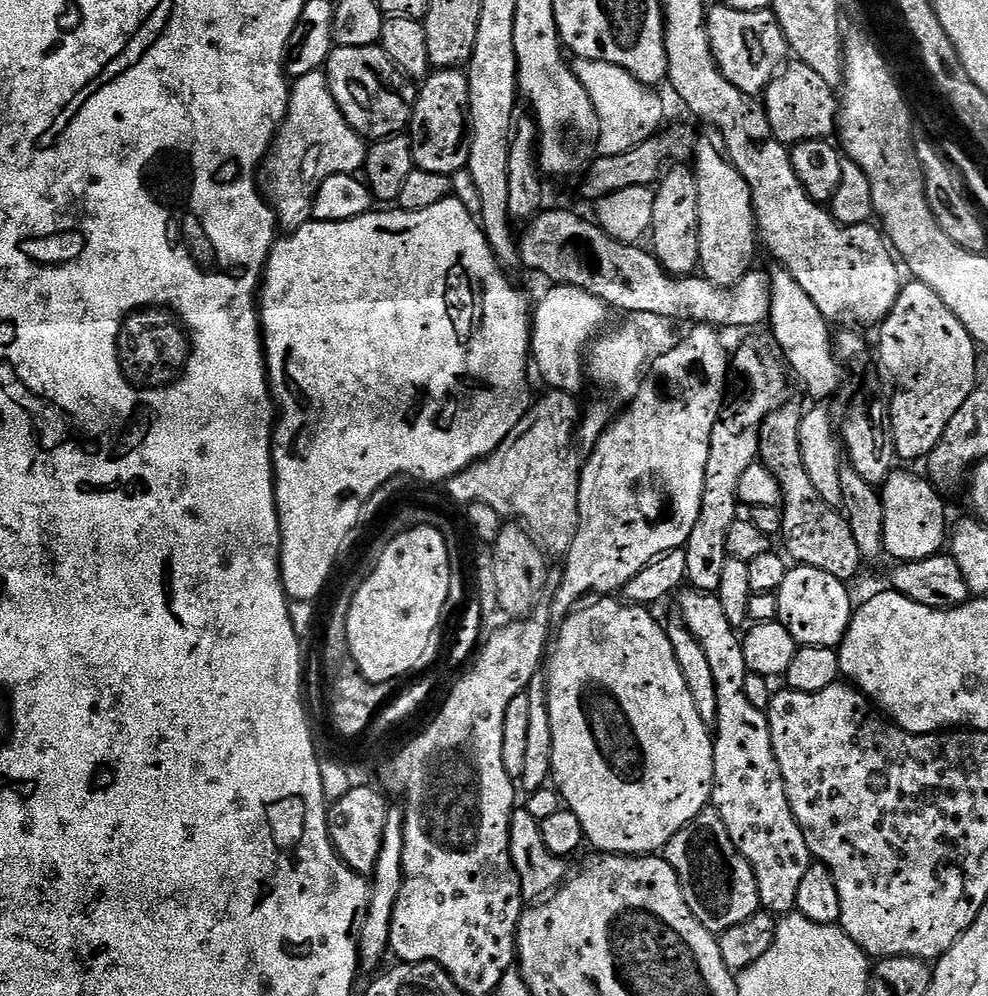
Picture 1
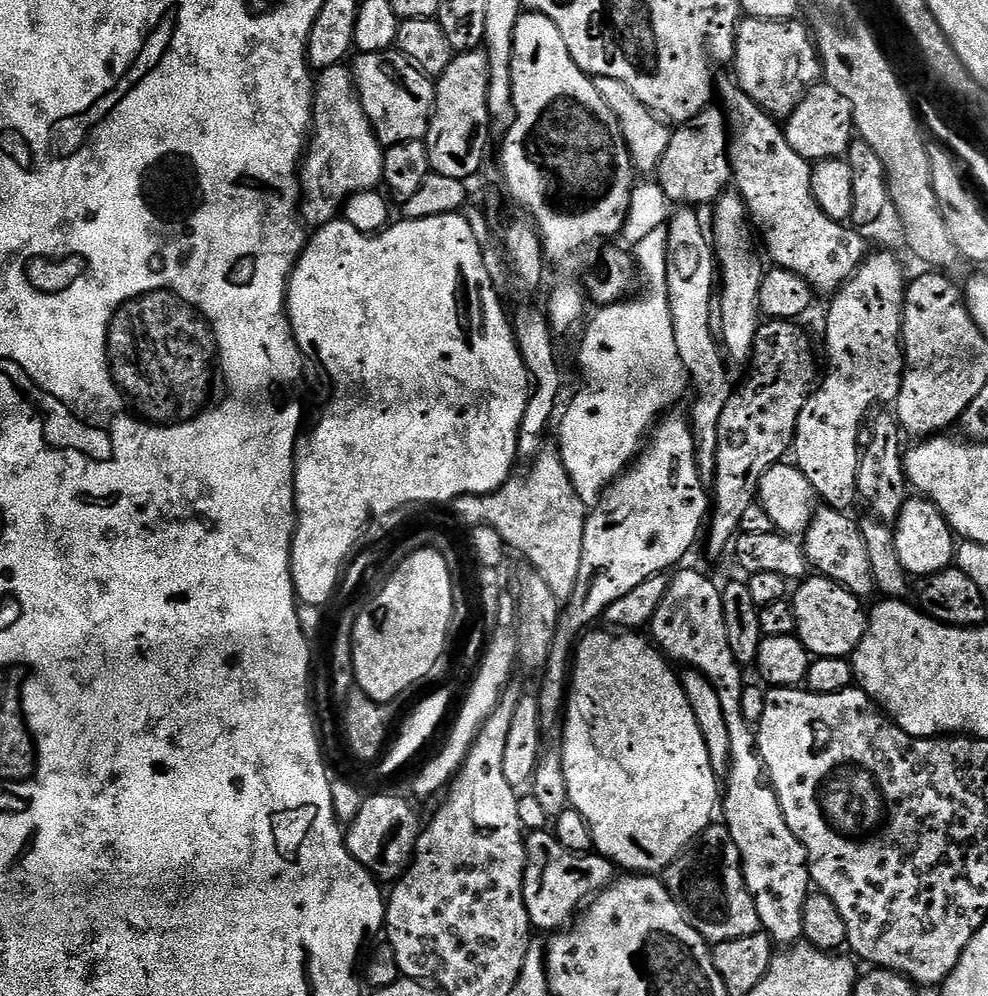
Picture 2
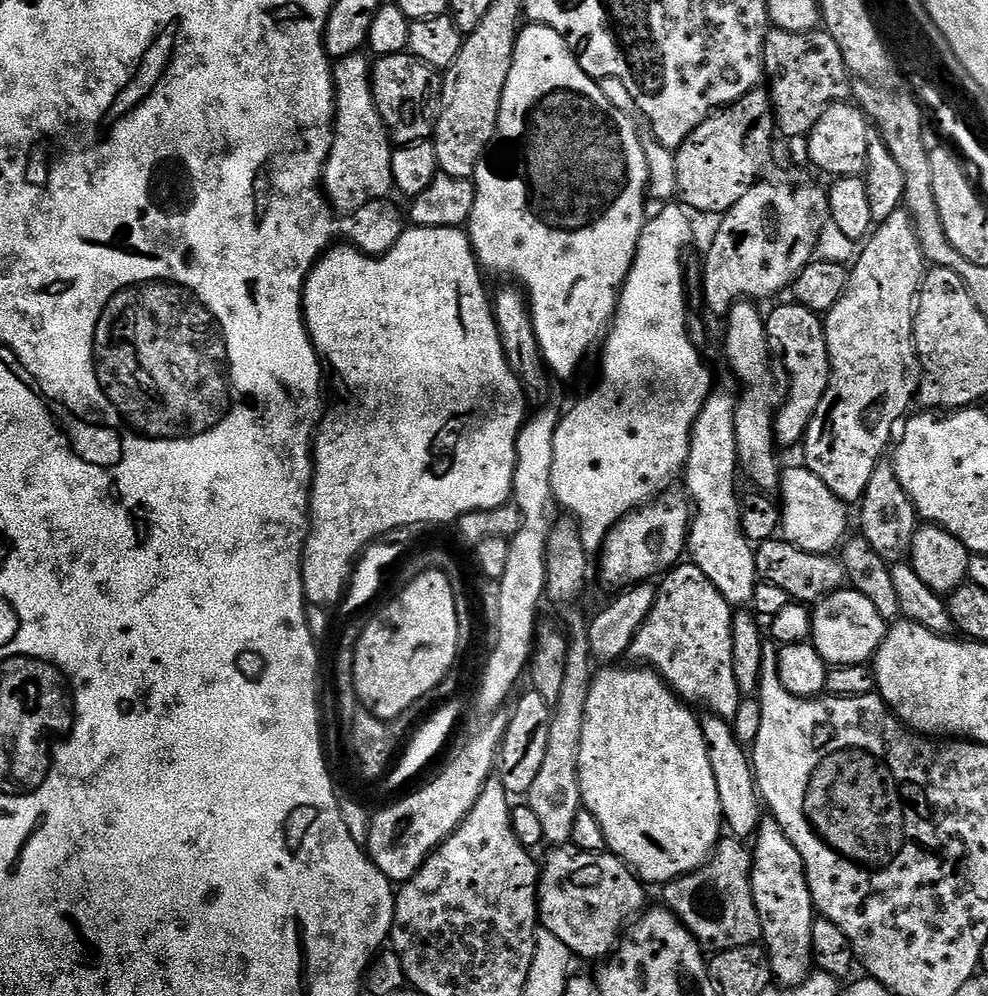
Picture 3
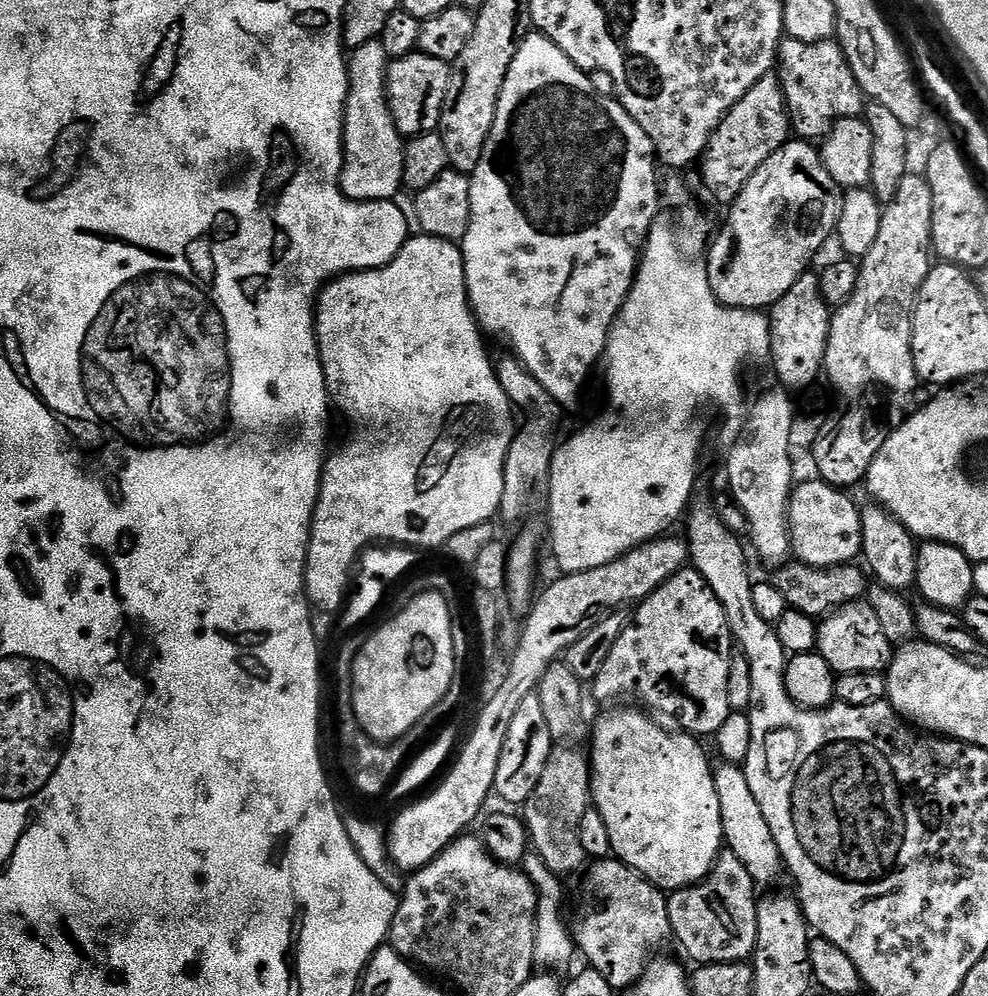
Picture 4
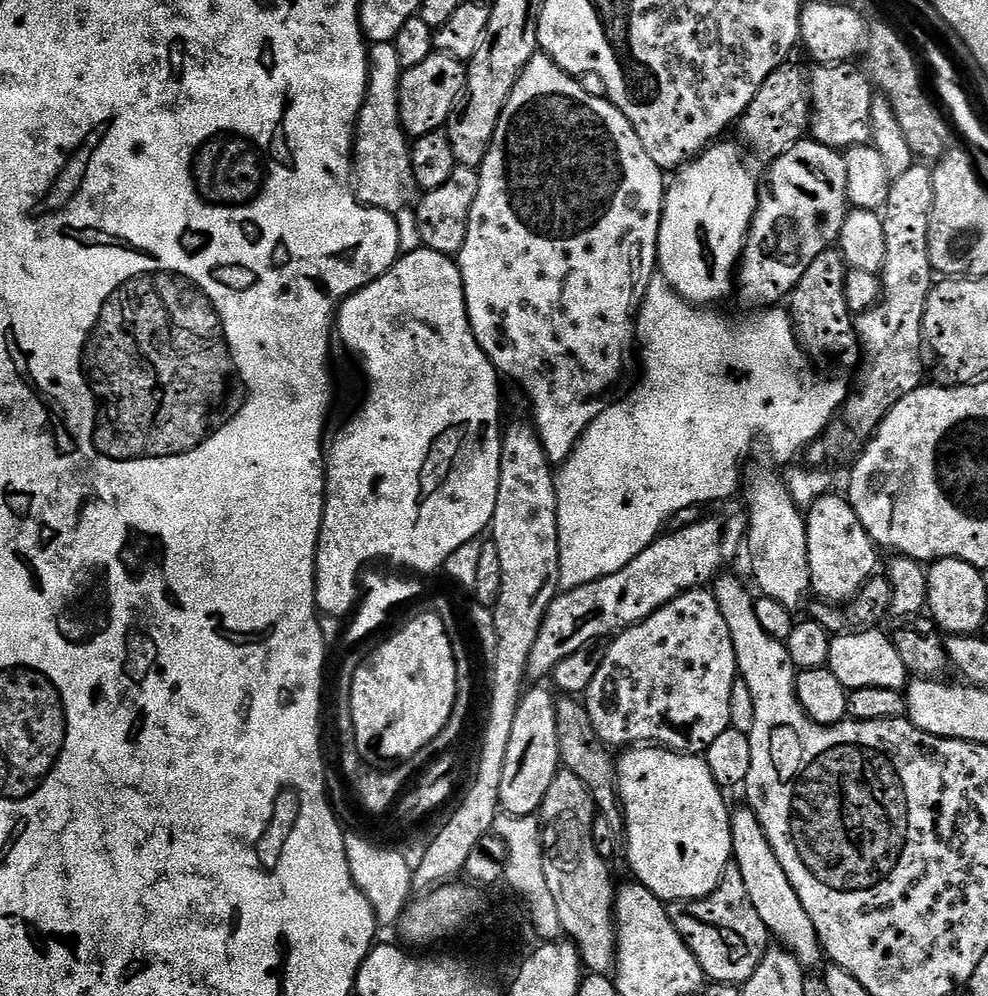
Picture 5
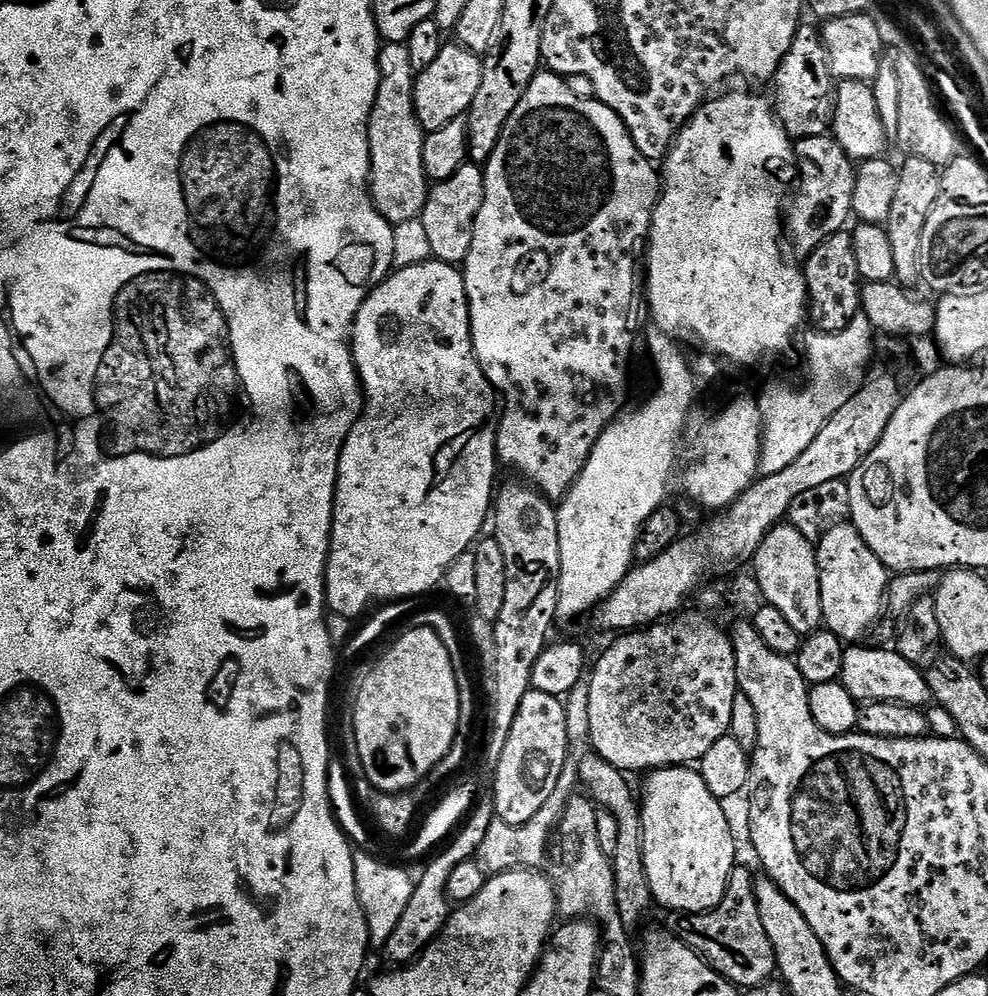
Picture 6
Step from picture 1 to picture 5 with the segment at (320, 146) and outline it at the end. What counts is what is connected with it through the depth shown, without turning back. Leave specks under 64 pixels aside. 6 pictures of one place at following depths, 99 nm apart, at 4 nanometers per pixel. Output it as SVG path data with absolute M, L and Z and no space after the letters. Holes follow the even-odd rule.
M395 43L372 44L368 62L368 93L356 119L354 141L354 191L363 204L398 213L417 195L409 137L400 124L400 78L405 68L398 62Z

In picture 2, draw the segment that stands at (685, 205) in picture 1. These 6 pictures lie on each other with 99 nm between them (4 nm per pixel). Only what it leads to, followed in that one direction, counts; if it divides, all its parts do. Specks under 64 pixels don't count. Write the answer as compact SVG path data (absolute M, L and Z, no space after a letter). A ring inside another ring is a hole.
M692 206L677 208L680 209L671 213L666 224L668 301L674 326L674 342L684 363L684 372L692 375L692 384L696 387L696 401L692 404L692 412L690 411L692 436L696 440L696 465L700 467L701 476L712 478L715 474L715 452L718 450L718 422L723 407L732 396L734 383L732 384L732 376L728 373L729 361L714 333L714 289L718 284L714 248L710 243L705 221L703 224L696 213L699 211Z

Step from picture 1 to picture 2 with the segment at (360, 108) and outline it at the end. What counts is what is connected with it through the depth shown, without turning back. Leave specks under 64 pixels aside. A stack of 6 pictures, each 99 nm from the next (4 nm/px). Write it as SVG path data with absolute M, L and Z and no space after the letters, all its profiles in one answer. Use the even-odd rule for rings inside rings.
M389 50L386 52L361 52L353 59L350 64L350 71L352 74L352 80L356 83L356 93L360 99L360 105L362 110L366 114L368 121L372 123L372 128L376 131L376 137L381 142L381 145L391 146L394 144L401 144L402 142L410 142L411 140L423 140L424 135L428 133L428 120L432 116L432 106L436 103L436 85L429 77L422 74L422 70L418 70L416 65L410 62L410 58L406 58L402 53Z

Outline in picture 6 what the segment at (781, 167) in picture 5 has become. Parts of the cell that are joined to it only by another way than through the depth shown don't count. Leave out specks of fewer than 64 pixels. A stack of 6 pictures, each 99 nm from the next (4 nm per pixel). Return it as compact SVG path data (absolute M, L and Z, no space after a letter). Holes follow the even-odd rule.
M825 134L795 141L796 167L798 169L798 191L794 199L786 208L786 240L792 243L794 251L800 258L806 258L826 238L830 238L835 232L845 231L847 220L852 216L852 203L854 202L854 184L856 182L856 168L854 161L848 157L846 150L831 135Z

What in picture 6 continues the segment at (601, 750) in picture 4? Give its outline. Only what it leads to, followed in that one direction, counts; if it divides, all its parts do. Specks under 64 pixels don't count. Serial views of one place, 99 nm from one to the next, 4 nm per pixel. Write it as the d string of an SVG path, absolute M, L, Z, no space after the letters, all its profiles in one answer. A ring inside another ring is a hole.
M692 766L657 768L647 773L644 796L640 800L642 818L642 850L646 862L646 878L650 878L653 901L672 914L709 912L722 902L728 889L732 869L737 867L736 836L732 824L724 813L725 805L702 782L699 771Z

